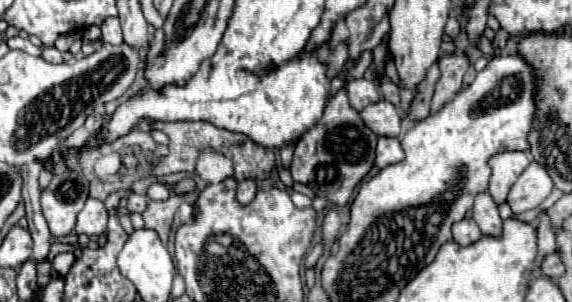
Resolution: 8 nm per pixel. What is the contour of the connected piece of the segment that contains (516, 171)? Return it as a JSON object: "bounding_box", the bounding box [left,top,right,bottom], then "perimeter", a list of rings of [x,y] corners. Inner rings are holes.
{"bounding_box":[490,151,528,205],"perimeter":[[[506,151],[504,155],[494,155],[490,159],[492,177],[490,177],[490,195],[496,205],[506,203],[506,197],[520,177],[520,173],[528,167],[528,153],[522,151]]]}

